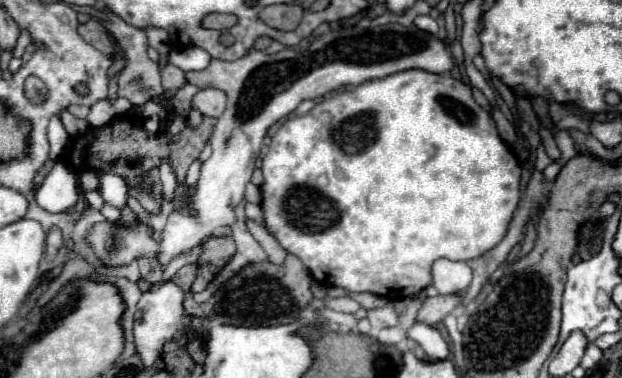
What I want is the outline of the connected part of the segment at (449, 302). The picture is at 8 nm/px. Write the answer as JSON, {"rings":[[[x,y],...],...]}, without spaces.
{"rings":[[[436,295],[428,297],[418,311],[418,321],[438,327],[440,321],[446,317],[446,313],[452,313],[462,303],[462,295]]]}

